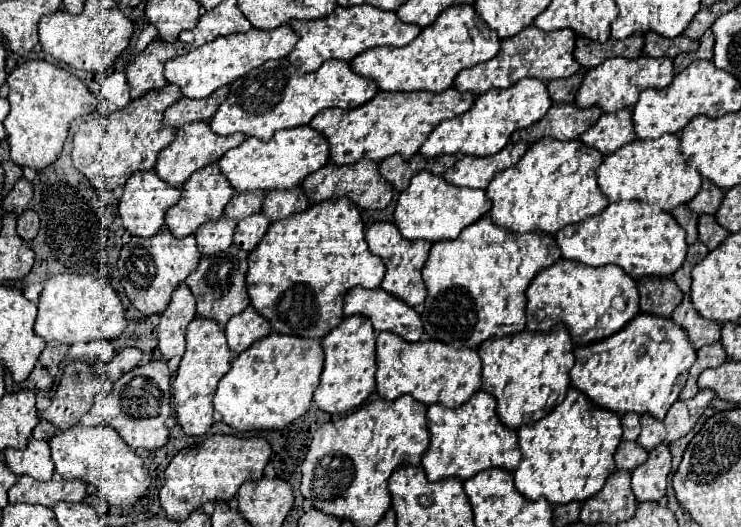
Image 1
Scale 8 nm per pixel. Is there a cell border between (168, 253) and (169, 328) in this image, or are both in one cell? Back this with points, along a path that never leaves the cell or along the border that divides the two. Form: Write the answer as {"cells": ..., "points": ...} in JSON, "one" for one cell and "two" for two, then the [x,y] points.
{"cells":"two","points":[[160,315],[164,313],[164,311],[166,311],[166,309],[168,308],[168,305],[171,301],[172,293],[181,284],[185,284]]}

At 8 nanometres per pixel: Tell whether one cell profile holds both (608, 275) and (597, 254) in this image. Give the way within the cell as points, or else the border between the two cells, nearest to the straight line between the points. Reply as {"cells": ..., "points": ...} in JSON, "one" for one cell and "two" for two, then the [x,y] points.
{"cells":"two","points":[[561,258],[577,261],[590,267],[603,267],[604,265],[612,264],[621,267],[636,281]]}

